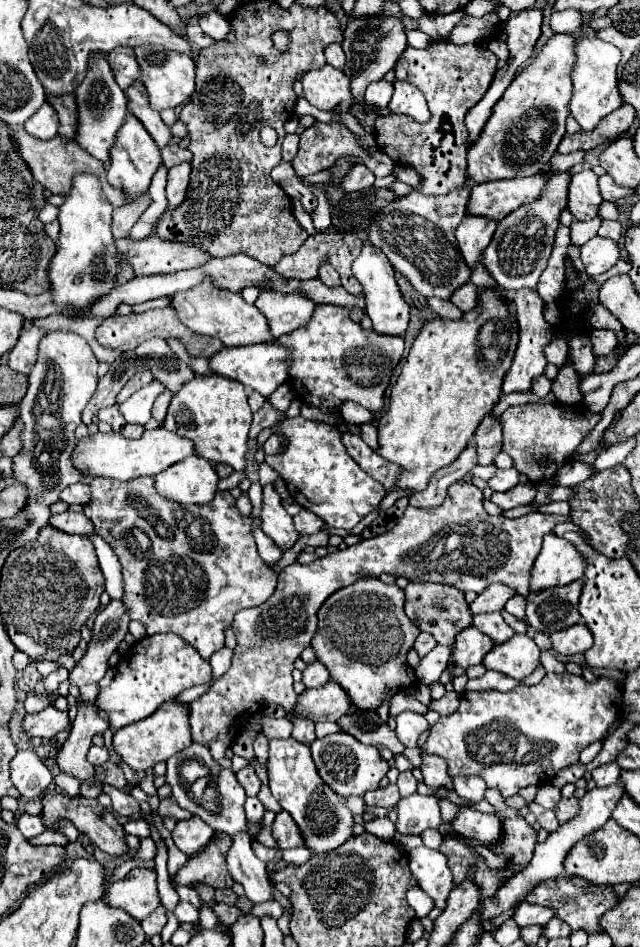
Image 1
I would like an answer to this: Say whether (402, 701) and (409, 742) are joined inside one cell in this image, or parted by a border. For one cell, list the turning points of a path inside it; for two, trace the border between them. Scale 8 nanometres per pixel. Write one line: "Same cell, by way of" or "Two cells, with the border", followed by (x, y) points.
Two cells, with the border (395, 718), (396, 716), (398, 716), (398, 714), (402, 714), (402, 712), (416, 712), (417, 714), (425, 714)

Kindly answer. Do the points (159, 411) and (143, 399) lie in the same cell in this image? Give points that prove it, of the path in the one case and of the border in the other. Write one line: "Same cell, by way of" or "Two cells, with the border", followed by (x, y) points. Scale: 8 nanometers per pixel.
Two cells, with the border (151, 417), (151, 411), (154, 402), (156, 401), (156, 398), (158, 398), (159, 393), (162, 393), (163, 389), (165, 389)

